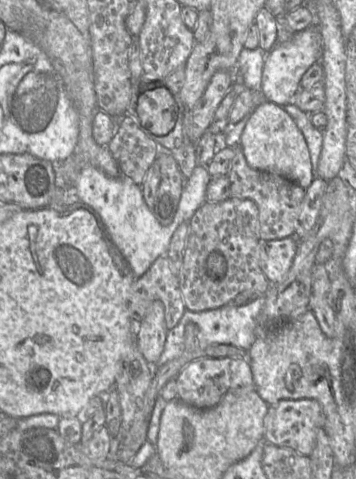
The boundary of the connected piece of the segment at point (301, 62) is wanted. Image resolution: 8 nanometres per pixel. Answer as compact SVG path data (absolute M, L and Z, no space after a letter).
M315 23L303 31L294 33L289 40L277 43L265 56L260 90L264 99L279 106L292 102L301 89L302 76L314 63L321 61L321 57L322 36Z

